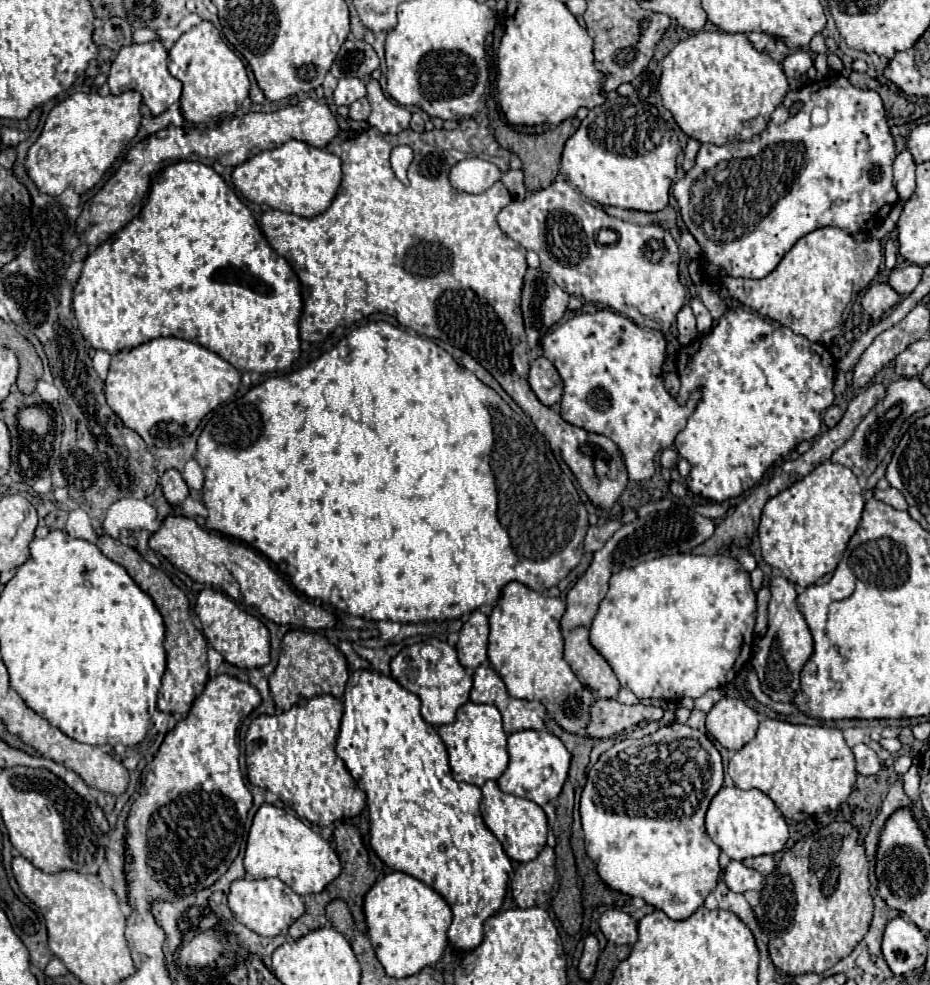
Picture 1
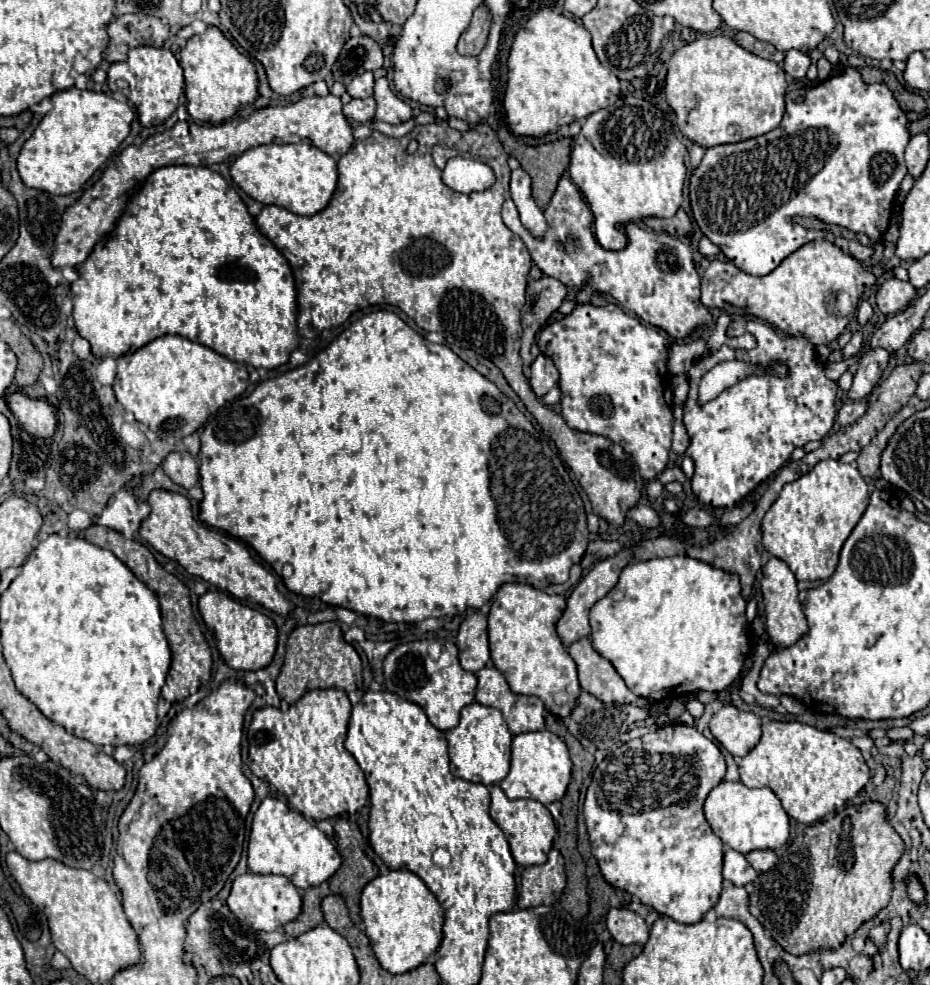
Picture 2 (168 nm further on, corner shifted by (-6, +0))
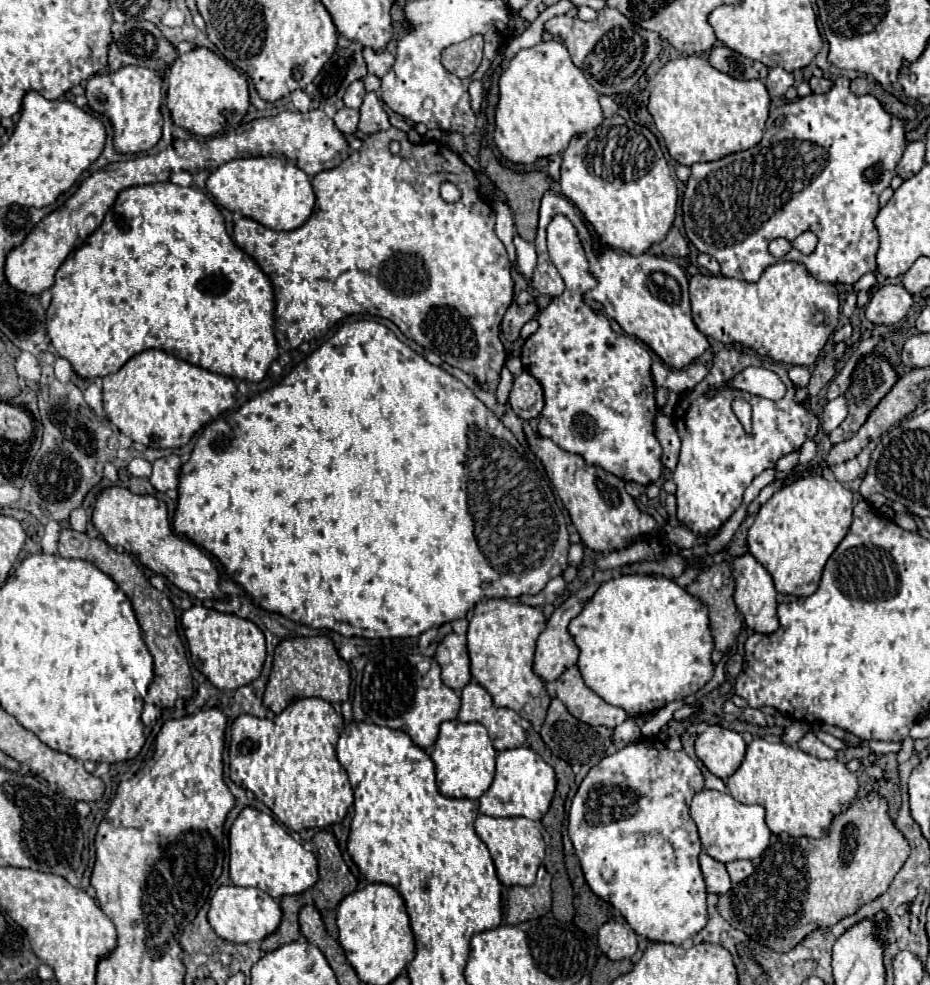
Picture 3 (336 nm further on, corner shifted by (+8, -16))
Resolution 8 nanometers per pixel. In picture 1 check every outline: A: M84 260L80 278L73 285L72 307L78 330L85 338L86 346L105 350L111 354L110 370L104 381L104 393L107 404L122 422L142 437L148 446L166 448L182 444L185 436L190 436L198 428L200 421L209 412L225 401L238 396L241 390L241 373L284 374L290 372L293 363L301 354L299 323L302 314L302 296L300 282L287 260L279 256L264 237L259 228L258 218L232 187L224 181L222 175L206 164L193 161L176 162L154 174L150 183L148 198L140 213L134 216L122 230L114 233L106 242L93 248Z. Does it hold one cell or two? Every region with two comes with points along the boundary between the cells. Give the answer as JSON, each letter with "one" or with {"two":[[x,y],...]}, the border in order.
{"A":{"two":[[112,355],[154,337],[172,335],[199,343],[241,372]]}}

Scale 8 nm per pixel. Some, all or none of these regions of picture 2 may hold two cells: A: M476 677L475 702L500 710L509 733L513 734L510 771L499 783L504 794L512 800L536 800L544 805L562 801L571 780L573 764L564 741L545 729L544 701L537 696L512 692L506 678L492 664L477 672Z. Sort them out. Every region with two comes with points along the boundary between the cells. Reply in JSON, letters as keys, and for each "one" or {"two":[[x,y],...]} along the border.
{"A":{"two":[[545,729],[526,731],[513,736]]}}

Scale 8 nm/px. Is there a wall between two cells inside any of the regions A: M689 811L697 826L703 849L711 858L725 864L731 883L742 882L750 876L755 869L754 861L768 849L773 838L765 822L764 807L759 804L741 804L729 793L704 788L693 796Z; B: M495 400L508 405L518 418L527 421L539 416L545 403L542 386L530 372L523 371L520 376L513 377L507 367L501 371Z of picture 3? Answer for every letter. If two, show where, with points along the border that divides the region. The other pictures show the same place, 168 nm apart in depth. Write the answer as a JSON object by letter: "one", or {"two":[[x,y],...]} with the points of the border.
{"A":{"two":[[753,861],[746,858],[731,859],[725,864]]},"B":{"two":[[514,377],[508,394],[508,404]]}}

